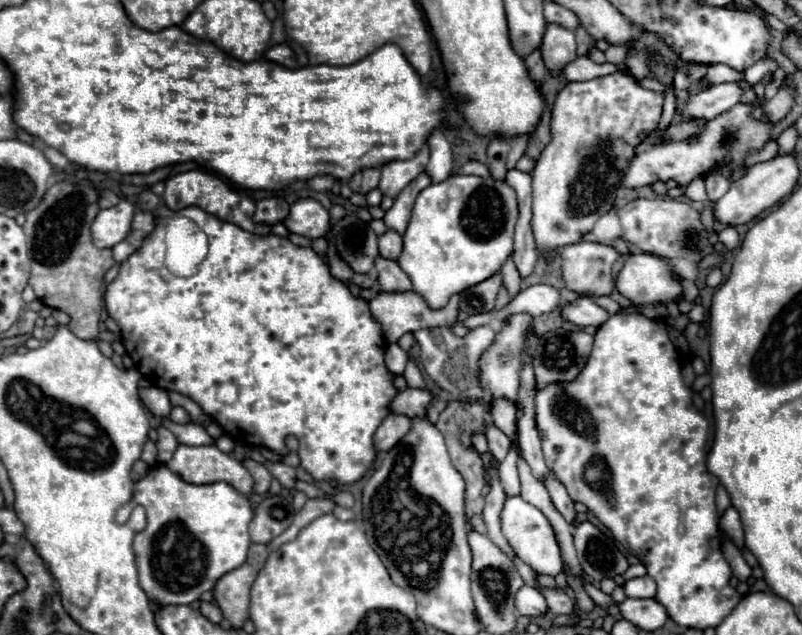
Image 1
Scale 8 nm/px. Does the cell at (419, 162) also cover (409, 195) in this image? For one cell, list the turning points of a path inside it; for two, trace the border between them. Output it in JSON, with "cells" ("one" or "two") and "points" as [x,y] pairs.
{"cells":"two","points":[[394,200],[403,192],[403,189],[405,189],[405,187],[409,185],[411,181],[414,181],[419,175],[421,175],[421,173],[425,172]]}

